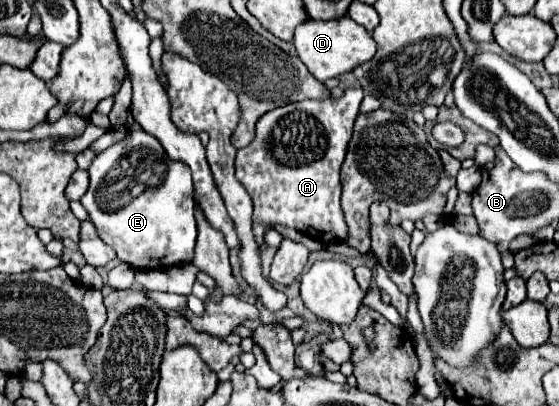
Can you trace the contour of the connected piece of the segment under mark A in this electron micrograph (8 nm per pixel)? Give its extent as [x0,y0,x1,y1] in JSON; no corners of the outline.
[236,89,364,247]

